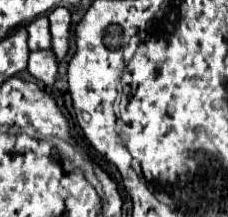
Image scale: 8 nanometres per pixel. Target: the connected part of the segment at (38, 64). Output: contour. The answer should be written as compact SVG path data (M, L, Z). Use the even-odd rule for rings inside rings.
M51 50L45 52L31 52L29 56L29 66L27 70L31 72L31 76L35 76L37 80L45 82L47 86L53 86L55 78L57 78L57 58Z

